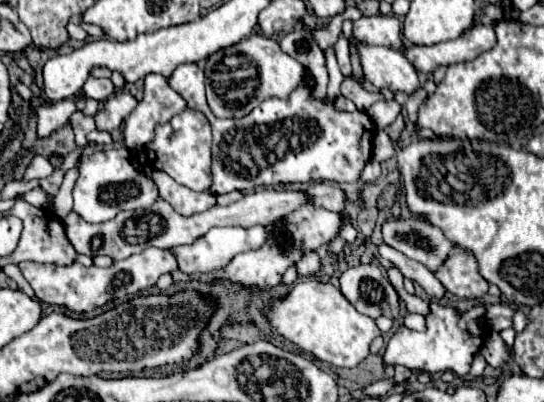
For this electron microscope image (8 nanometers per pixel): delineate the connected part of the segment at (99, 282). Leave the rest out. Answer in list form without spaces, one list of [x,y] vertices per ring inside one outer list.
[[[149,247],[123,261],[113,261],[111,267],[95,267],[95,265],[83,267],[79,263],[53,265],[53,263],[23,261],[19,269],[33,287],[37,299],[49,305],[63,305],[77,313],[91,313],[93,309],[107,305],[115,297],[123,297],[123,301],[127,301],[133,295],[137,295],[141,289],[155,285],[163,273],[173,273],[177,269],[177,261],[167,249]]]

